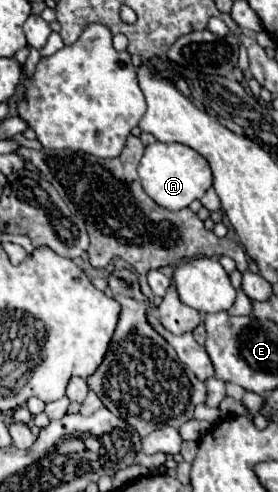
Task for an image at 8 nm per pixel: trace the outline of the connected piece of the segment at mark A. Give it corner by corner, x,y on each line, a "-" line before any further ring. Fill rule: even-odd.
154,142
146,146
146,152
140,160
138,174
142,180
144,192
166,210
182,210
192,200
200,200
204,192
212,186
212,172
208,162
190,146
184,144
164,144

